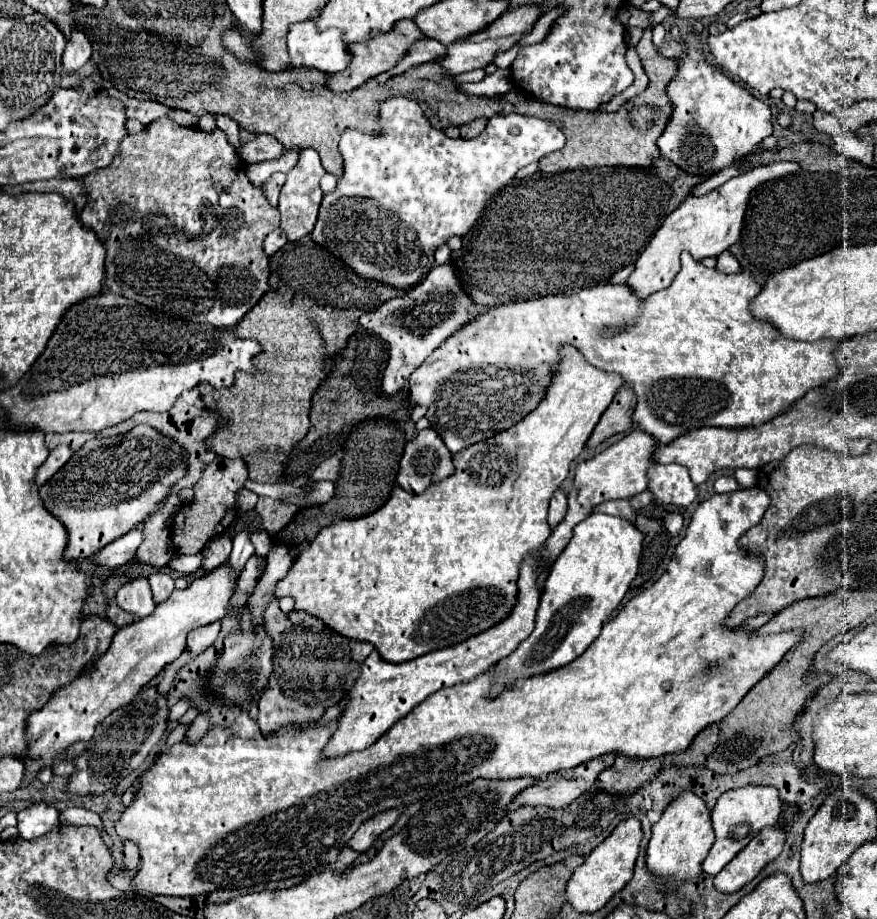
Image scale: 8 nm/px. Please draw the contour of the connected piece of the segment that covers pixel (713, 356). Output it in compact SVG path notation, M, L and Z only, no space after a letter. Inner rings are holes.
M683 253L681 271L673 283L645 299L639 299L627 283L599 283L575 295L545 295L491 307L445 339L439 349L411 373L409 397L413 405L427 409L425 417L431 429L441 435L447 449L455 455L465 447L495 437L535 411L559 365L561 345L573 345L591 365L607 373L617 373L623 377L623 385L631 385L637 397L633 425L663 445L701 427L757 427L775 417L777 411L789 409L801 393L837 375L833 349L839 343L835 339L811 343L785 339L771 325L753 319L749 301L759 289L761 285L745 271L725 275L717 269L707 269L689 257L689 253ZM607 329L617 331L609 335Z

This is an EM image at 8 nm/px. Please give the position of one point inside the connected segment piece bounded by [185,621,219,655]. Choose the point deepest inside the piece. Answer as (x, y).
(200, 639)

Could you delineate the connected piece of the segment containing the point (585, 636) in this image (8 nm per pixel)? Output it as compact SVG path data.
M593 513L575 529L569 545L555 559L545 583L541 605L535 617L535 631L509 657L495 665L493 695L509 687L515 679L541 675L571 663L601 633L603 623L619 607L639 573L643 533L625 517Z

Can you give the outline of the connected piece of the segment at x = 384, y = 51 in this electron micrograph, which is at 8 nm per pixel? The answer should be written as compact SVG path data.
M401 19L397 21L387 33L377 33L375 37L367 39L365 43L351 43L349 45L349 55L351 55L351 61L349 65L343 69L343 71L337 71L337 73L329 73L327 75L327 83L325 87L329 87L331 91L349 91L349 89L357 89L357 85L365 83L367 79L373 79L377 77L379 73L391 69L397 59L403 57L403 53L407 51L407 47L417 41L419 37L423 37L423 33L417 29L417 25L411 21L411 19Z

